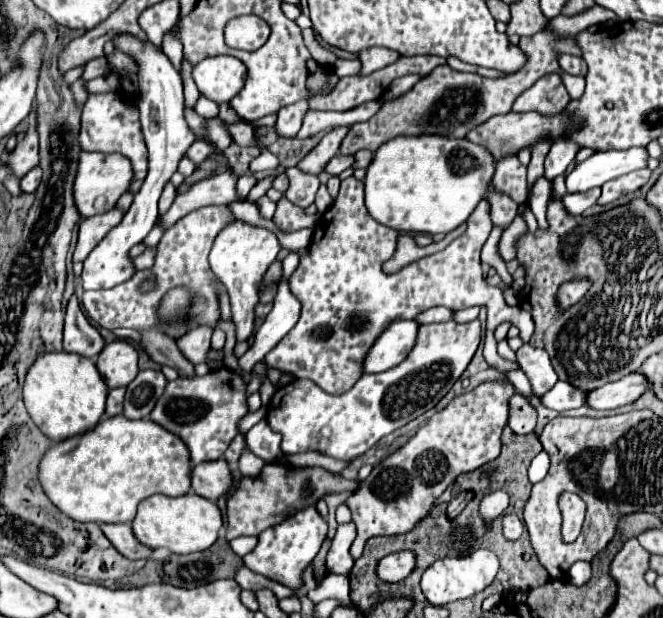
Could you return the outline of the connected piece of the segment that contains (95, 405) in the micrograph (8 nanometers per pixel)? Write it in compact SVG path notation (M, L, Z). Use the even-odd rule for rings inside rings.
M45 353L41 355L31 369L27 371L23 401L25 407L35 421L35 425L55 443L63 439L83 435L101 421L105 415L109 387L103 383L99 371L95 371L95 363L77 353Z

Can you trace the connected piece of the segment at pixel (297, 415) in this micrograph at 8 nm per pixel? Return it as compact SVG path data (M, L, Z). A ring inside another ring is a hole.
M479 319L469 323L445 321L421 325L421 341L417 341L409 357L397 367L375 375L365 373L343 395L327 395L311 379L293 379L275 391L267 419L287 419L287 429L277 429L283 435L281 449L287 451L285 455L319 451L339 461L351 461L365 455L383 435L433 409L433 401L437 405L467 369L479 343Z

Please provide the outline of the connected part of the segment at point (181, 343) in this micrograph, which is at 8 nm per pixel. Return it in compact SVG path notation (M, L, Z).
M197 327L197 331L189 331L183 337L177 339L177 347L181 353L191 361L191 363L209 363L211 369L221 367L221 363L211 363L207 361L207 349L211 341L211 329L209 327Z

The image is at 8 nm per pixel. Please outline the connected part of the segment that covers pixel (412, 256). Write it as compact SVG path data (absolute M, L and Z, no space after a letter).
M461 225L461 227L457 227L455 231L447 233L445 239L439 242L433 242L426 247L419 247L409 234L400 233L397 239L396 252L391 259L384 263L383 271L387 274L395 273L413 261L441 251L441 249L445 249L453 239L457 239L463 231L465 231L465 225Z

